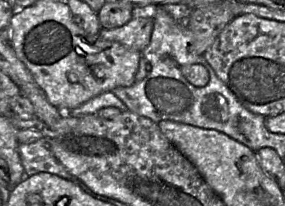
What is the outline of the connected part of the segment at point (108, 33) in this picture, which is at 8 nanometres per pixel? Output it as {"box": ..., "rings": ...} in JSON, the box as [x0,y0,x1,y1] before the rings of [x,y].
{"box":[99,16,154,51],"rings":[[[135,16],[125,25],[105,29],[101,28],[99,36],[104,40],[118,42],[125,47],[142,51],[150,42],[154,20],[150,16]]]}

